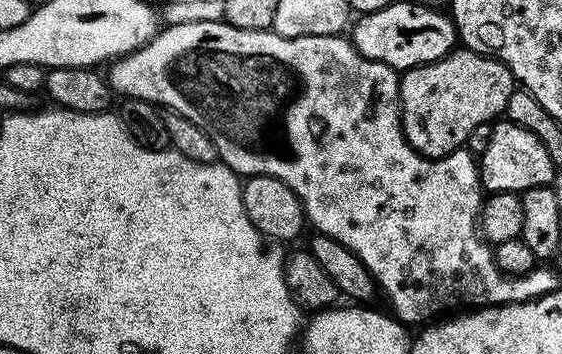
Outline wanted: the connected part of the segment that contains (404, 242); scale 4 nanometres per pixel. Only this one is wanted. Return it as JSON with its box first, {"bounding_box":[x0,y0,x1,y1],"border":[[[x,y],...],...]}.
{"bounding_box":[107,19,524,326],"border":[[[223,19],[217,21],[184,21],[181,25],[161,28],[155,37],[149,39],[141,49],[135,49],[124,57],[118,57],[107,66],[108,84],[117,94],[125,98],[133,97],[150,101],[165,110],[180,113],[205,132],[217,148],[217,155],[233,173],[249,177],[273,177],[294,193],[302,203],[304,215],[309,226],[316,228],[317,234],[329,237],[344,246],[351,256],[357,257],[368,272],[369,278],[384,292],[386,300],[392,304],[391,312],[397,321],[405,326],[423,326],[449,311],[461,307],[487,307],[489,305],[510,305],[508,297],[523,297],[524,289],[508,285],[508,276],[497,267],[489,242],[478,232],[478,214],[482,209],[482,186],[478,161],[467,148],[459,148],[442,158],[432,160],[423,157],[408,145],[401,129],[400,118],[400,77],[397,70],[381,61],[371,61],[355,51],[335,53],[323,49],[321,42],[314,37],[283,37],[267,29],[246,31],[228,24]]]}

